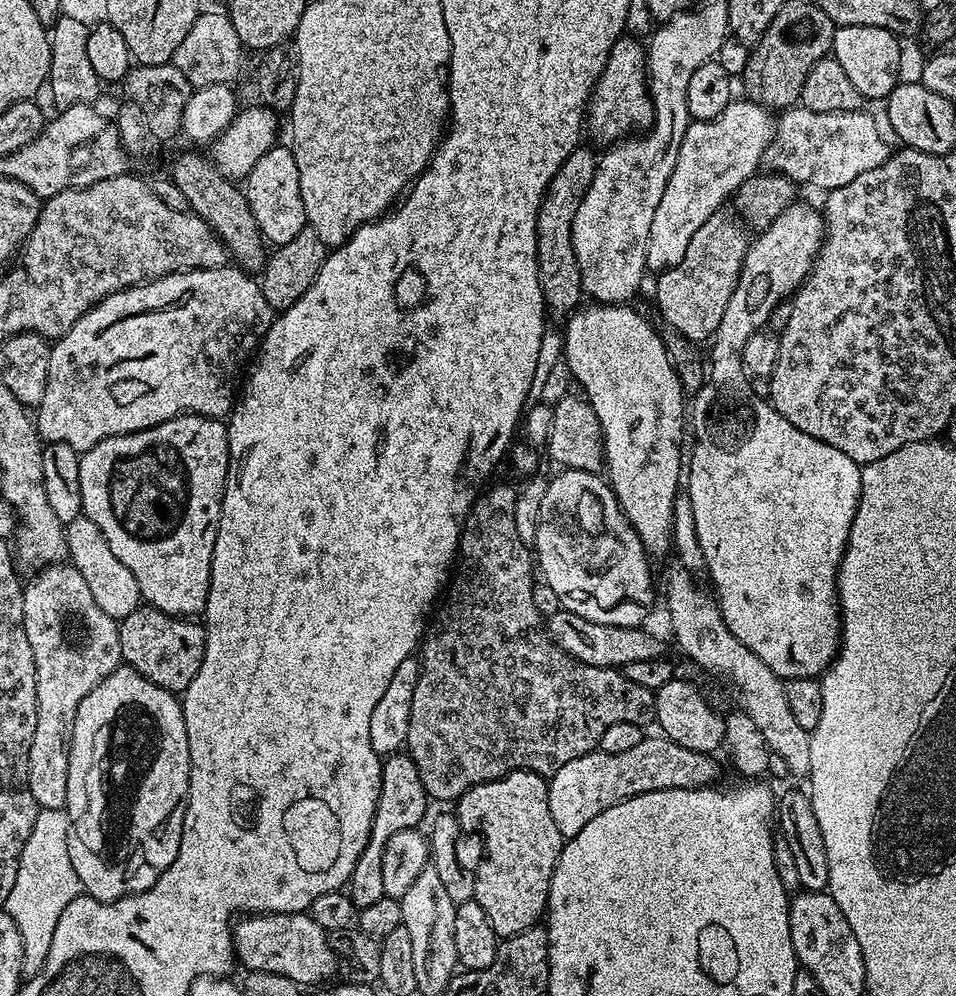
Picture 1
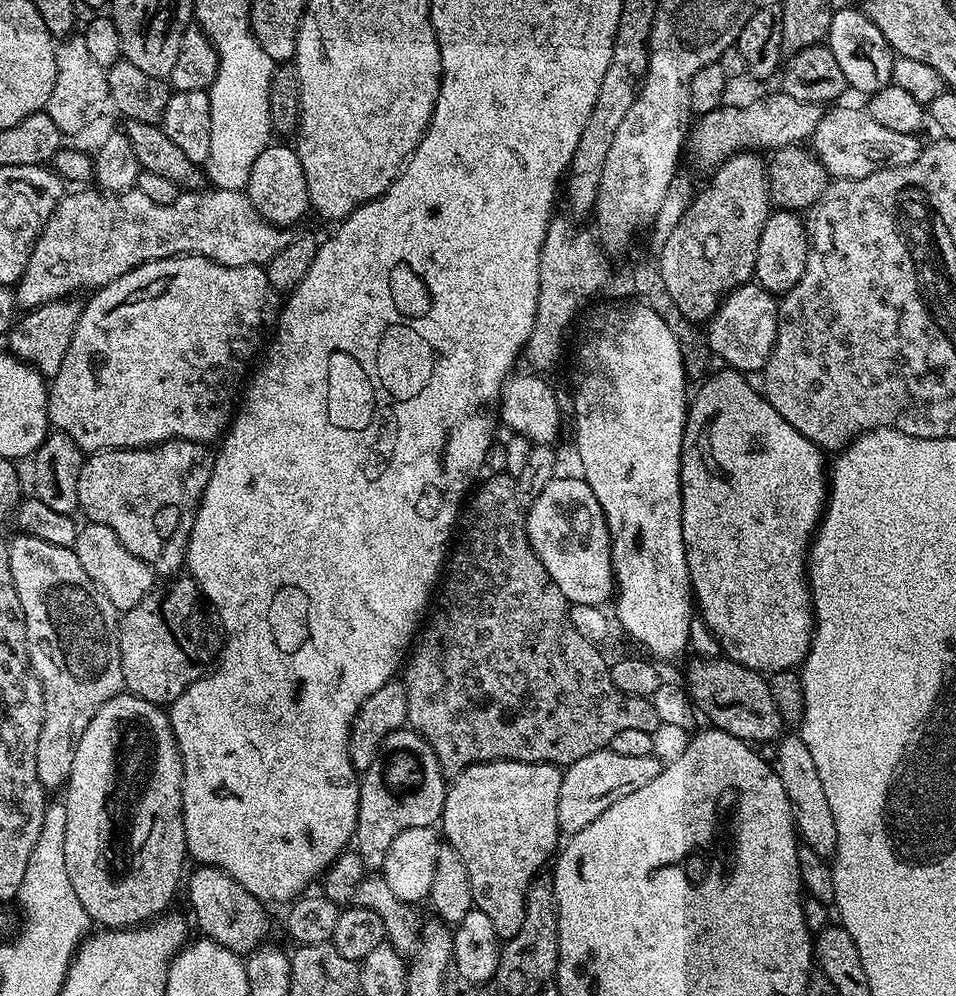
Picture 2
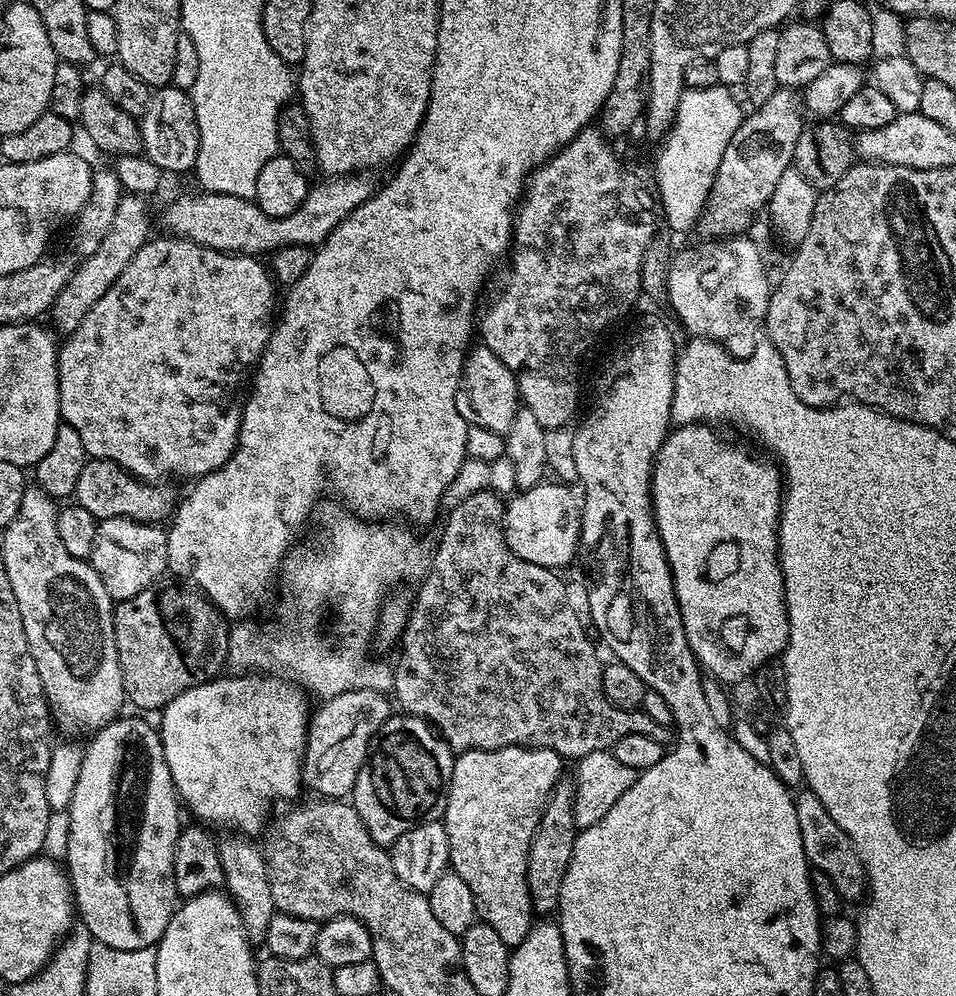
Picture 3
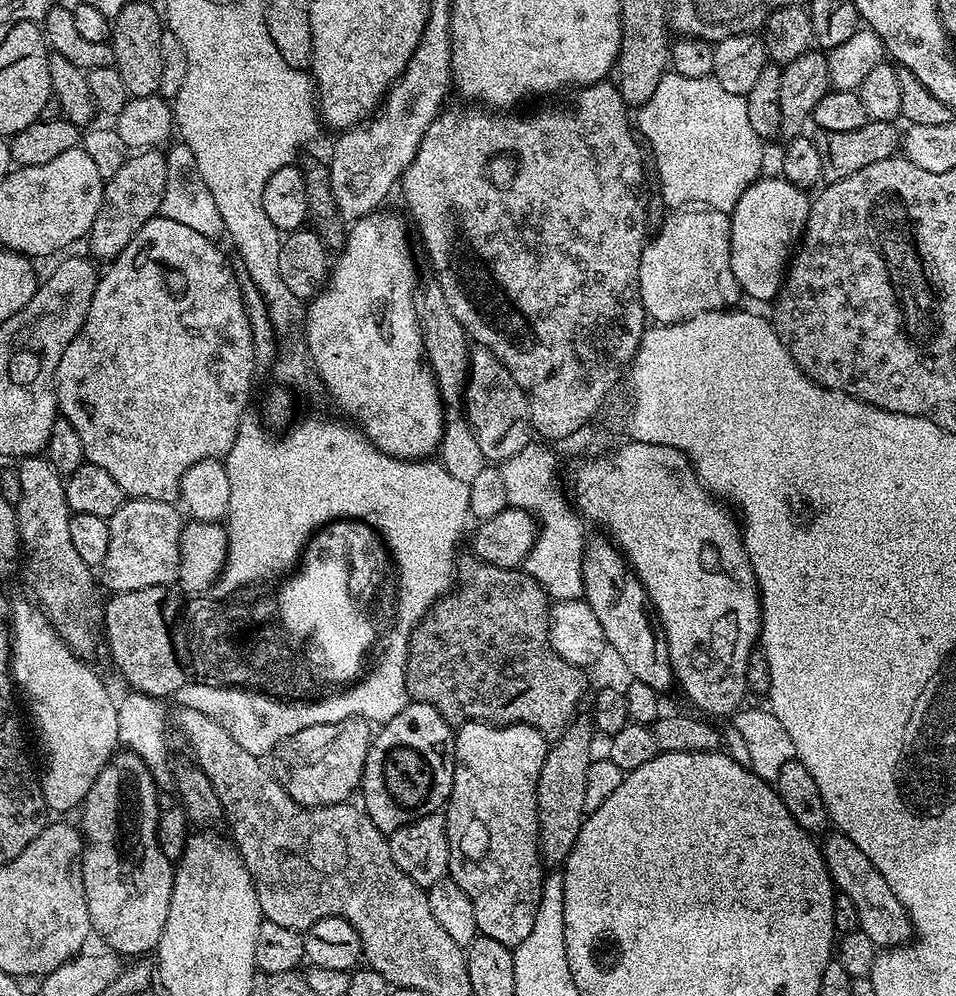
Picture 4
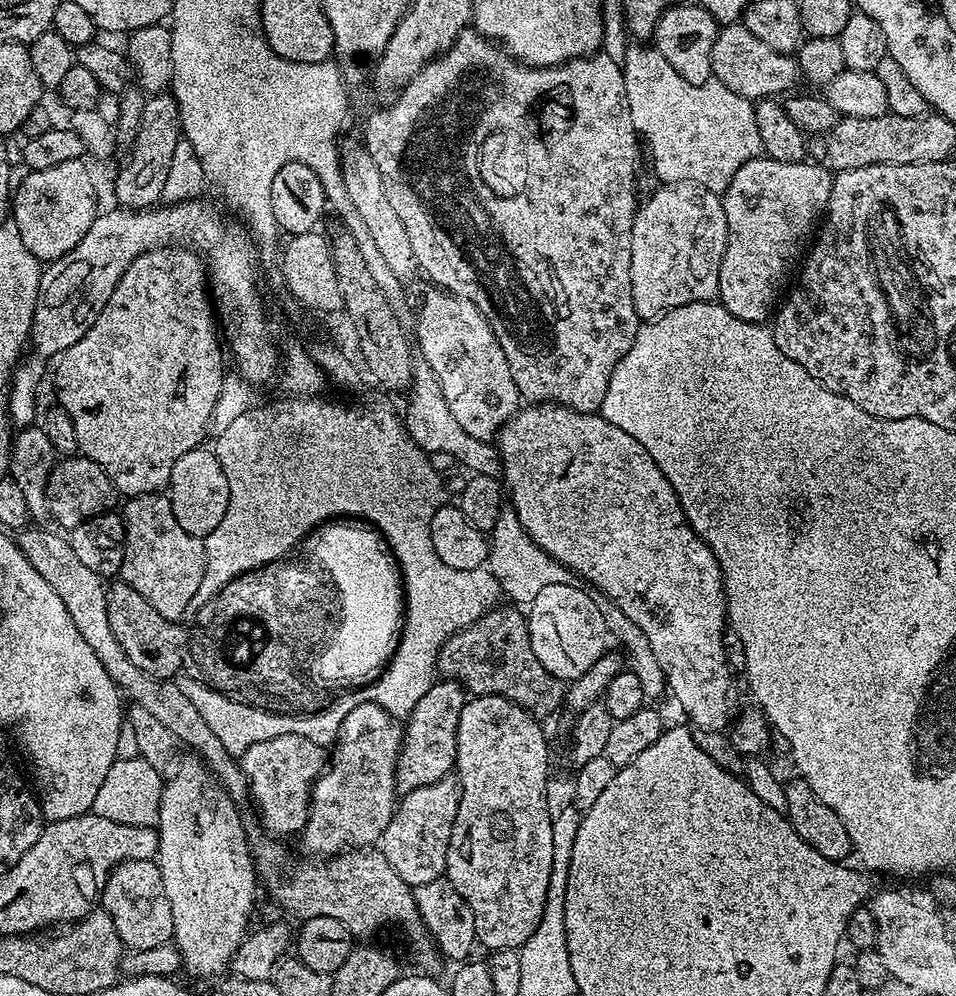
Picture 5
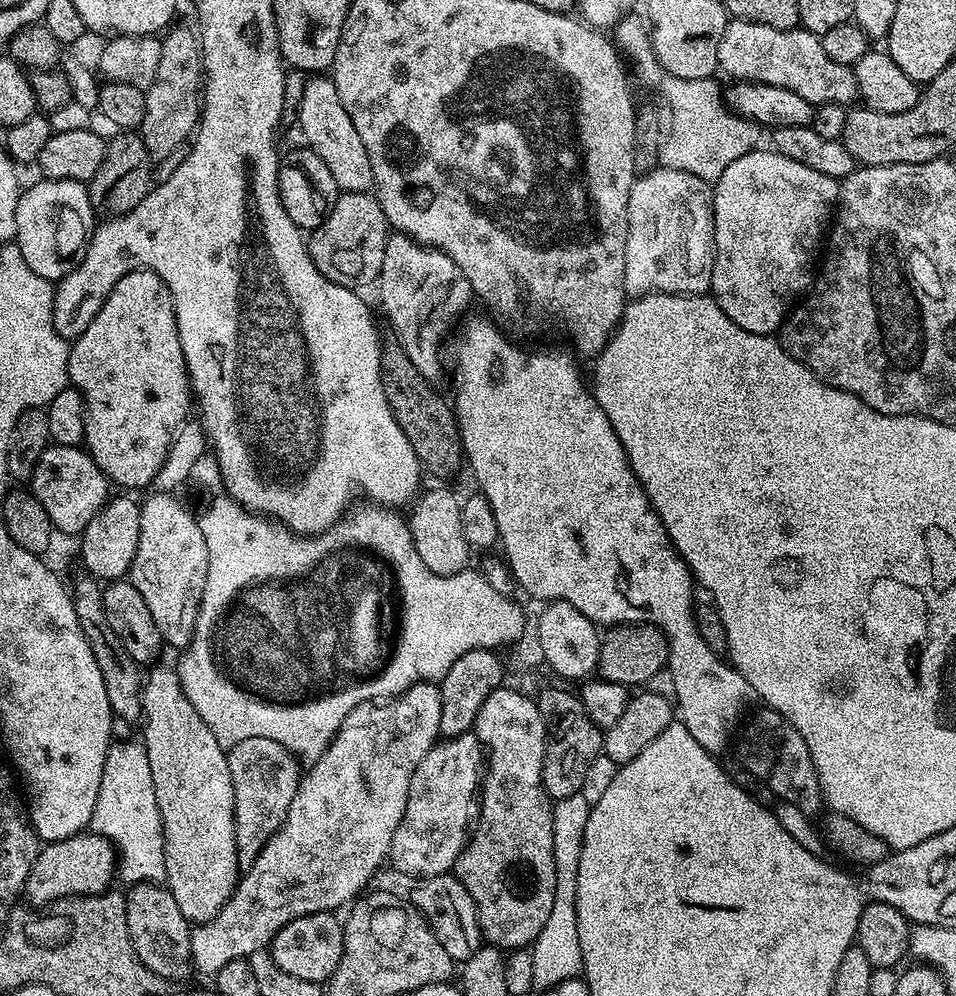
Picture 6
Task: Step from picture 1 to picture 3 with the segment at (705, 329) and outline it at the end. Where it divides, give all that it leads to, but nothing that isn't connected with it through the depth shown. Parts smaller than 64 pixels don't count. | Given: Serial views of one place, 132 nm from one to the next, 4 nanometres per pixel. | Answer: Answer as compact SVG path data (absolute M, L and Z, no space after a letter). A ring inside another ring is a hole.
M777 87L766 102L755 105L751 111L743 117L723 151L708 202L699 218L698 228L708 238L727 238L743 233L752 215L767 209L782 172L793 167L798 138L806 127L801 97L791 88Z

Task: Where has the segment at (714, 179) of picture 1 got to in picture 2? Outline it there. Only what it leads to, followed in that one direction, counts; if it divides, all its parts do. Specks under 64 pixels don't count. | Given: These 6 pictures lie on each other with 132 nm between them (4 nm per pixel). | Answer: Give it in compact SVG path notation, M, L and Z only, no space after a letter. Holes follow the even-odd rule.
M779 90L773 92L773 96L768 96L765 100L752 100L741 108L721 106L699 117L691 125L686 137L687 155L692 155L692 160L698 167L715 170L721 162L738 152L764 150L760 148L775 150L788 144L807 141L820 121L821 105L790 98L790 94Z

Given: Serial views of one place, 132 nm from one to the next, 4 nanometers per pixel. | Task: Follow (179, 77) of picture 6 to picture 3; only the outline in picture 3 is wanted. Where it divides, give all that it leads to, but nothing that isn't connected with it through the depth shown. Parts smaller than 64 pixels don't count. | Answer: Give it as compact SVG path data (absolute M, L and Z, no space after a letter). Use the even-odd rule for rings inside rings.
M131 194L124 195L118 202L118 211L114 213L114 222L107 232L106 238L102 238L102 243L98 245L98 250L94 250L94 254L90 254L76 265L70 282L66 282L66 286L52 304L50 317L52 316L53 325L51 324L51 327L57 333L71 334L74 330L78 330L78 326L82 326L82 318L86 318L86 314L90 314L94 302L98 302L98 298L102 298L102 294L106 294L106 290L110 290L110 286L114 286L114 282L122 274L122 270L126 270L126 266L134 258L134 254L138 254L138 250L142 250L142 246L150 238L148 203L149 201L145 197Z

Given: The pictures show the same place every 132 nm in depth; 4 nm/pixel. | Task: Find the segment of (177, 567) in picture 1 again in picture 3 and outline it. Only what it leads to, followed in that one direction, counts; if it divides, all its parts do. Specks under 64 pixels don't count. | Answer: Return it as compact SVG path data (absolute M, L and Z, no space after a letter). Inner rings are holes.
M89 459L82 466L82 475L78 477L78 486L74 493L75 503L86 506L97 521L106 518L130 518L143 524L160 524L173 515L178 496L163 483L139 480L122 466L109 460ZM165 519L165 520L164 520Z

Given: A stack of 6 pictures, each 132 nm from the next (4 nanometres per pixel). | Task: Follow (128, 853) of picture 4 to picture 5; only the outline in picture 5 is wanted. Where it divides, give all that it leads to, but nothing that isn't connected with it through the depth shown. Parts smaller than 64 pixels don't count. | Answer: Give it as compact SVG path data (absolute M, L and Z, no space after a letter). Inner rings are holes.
M124 860L108 873L102 893L103 911L110 914L120 941L128 950L150 950L150 946L162 946L172 940L174 918L170 914L170 898L166 898L166 886L162 886L162 874L156 860Z

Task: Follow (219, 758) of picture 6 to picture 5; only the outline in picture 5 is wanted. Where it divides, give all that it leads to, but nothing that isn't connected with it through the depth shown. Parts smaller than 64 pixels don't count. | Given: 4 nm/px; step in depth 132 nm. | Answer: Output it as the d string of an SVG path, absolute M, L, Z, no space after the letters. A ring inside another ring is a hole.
M181 755L175 761L170 775L164 781L158 821L158 863L162 886L166 886L166 898L170 898L170 914L174 918L172 940L180 952L183 971L188 971L192 976L216 978L229 967L232 955L250 931L248 919L256 904L258 877L252 859L250 832L244 829L244 820L236 809L239 808L237 801L233 800L199 756L187 755Z

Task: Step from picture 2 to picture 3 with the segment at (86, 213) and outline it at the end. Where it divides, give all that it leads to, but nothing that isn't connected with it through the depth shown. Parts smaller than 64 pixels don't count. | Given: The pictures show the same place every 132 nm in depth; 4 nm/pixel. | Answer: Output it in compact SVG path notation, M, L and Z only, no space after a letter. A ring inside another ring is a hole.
M353 174L350 176L334 176L321 179L321 184L313 183L308 189L306 198L302 198L302 206L294 210L294 214L274 218L263 212L255 202L255 199L234 198L234 194L218 194L217 192L206 192L196 190L193 196L180 196L164 212L164 224L173 236L180 236L183 240L189 240L195 244L201 244L207 248L213 248L219 252L234 252L246 256L259 257L260 252L271 254L286 246L302 246L312 248L323 244L326 237L340 225L347 216L362 202L372 197L374 191L373 177L368 174Z

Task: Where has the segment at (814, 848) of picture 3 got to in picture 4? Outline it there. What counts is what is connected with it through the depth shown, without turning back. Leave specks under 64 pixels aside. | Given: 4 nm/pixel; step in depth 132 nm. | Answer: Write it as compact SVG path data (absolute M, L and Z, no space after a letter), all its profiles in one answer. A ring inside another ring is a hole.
M839 830L833 833L833 836L822 840L824 861L836 891L846 894L846 898L850 898L850 902L854 902L858 909L859 931L864 932L866 938L870 938L870 942L874 942L880 950L909 943L914 936L912 919L902 902L898 902L894 890L890 890L886 878L878 874L874 862L870 862L870 858L866 858L866 854L862 854L862 850L858 850L858 846L854 846L848 836Z

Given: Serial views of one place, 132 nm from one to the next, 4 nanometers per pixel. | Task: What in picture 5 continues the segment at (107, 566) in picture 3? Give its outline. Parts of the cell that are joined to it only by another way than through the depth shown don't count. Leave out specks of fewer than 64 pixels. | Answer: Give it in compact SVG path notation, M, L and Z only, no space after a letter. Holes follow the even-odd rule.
M151 492L125 499L123 504L126 554L119 579L138 590L162 618L179 621L183 617L180 615L193 607L194 594L202 586L202 574L206 570L203 539L182 530L167 495Z

